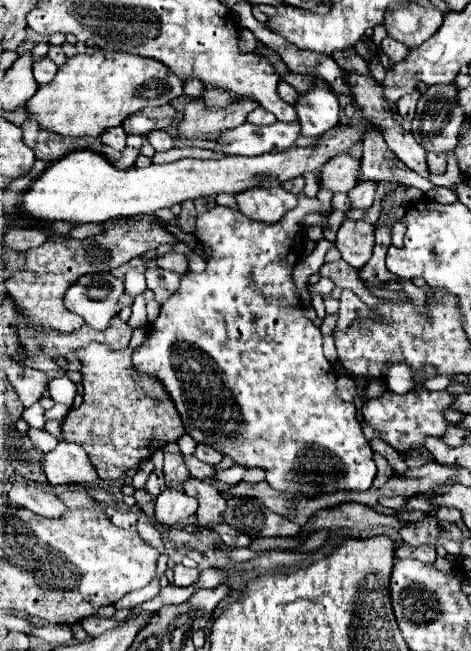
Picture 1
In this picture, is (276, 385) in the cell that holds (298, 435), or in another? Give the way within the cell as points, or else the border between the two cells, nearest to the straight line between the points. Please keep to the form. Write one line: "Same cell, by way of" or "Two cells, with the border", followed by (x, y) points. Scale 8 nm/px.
Same cell, by way of (275, 413)

